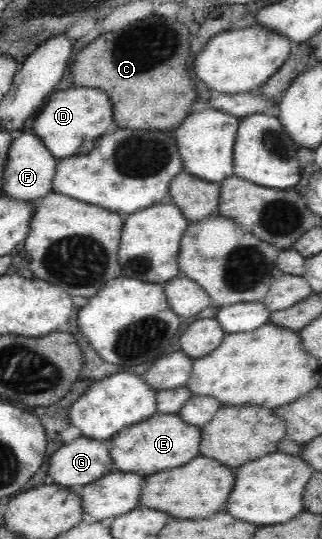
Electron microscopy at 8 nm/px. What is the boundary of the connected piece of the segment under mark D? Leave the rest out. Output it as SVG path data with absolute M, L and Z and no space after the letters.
M77 87L59 91L48 97L47 103L28 123L28 127L47 146L47 150L58 161L76 155L76 149L84 141L100 138L107 128L114 123L113 105L110 98L101 89Z

